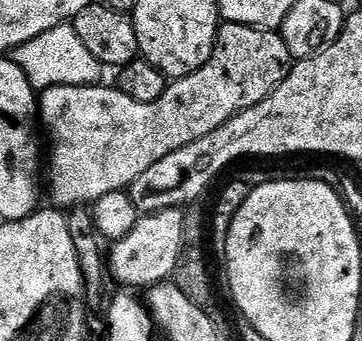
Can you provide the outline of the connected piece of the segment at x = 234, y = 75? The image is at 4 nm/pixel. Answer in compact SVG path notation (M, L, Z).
M223 23L219 26L219 34L215 36L215 46L207 62L201 67L197 67L197 71L193 71L189 75L174 78L161 95L161 99L157 99L153 103L137 103L137 99L125 95L122 89L118 87L106 89L103 83L93 85L54 85L42 90L37 97L37 117L41 122L42 132L44 129L47 132L48 139L51 140L51 197L56 201L52 202L56 206L70 211L76 207L90 206L97 199L101 199L101 195L109 195L118 189L130 190L133 182L140 175L145 175L145 171L149 171L149 167L153 167L153 163L157 163L157 159L165 159L165 155L173 155L173 151L181 151L181 147L189 147L189 143L197 143L197 139L205 139L205 135L217 131L217 127L221 127L226 121L233 119L241 111L261 103L261 99L269 96L286 79L292 64L293 58L289 47L285 47L282 32L270 29L254 29L248 25L228 25Z

